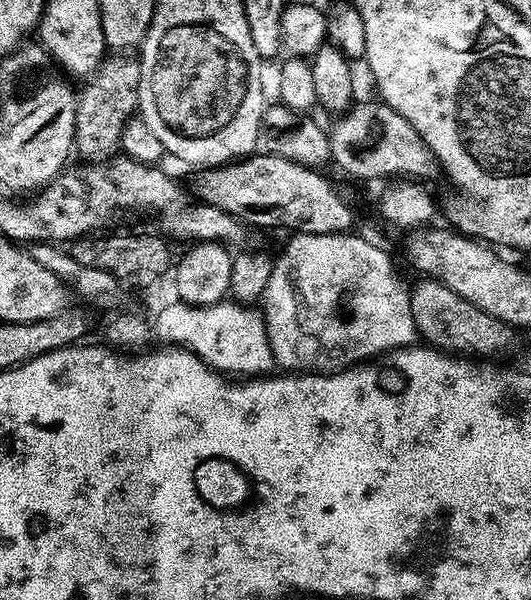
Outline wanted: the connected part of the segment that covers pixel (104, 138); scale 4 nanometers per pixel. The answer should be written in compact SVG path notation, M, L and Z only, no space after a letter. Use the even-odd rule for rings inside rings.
M110 53L98 65L95 74L89 76L86 88L81 88L78 96L78 116L74 134L74 151L82 161L105 161L119 150L122 142L122 130L138 109L140 93L140 65L138 59L130 53Z

